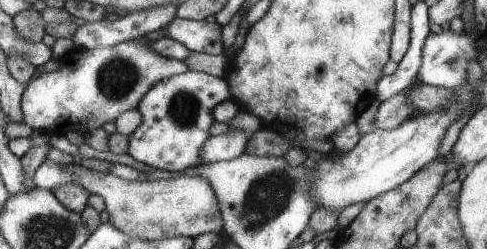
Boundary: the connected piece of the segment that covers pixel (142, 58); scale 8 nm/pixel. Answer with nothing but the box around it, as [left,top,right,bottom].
[22,37,186,136]

